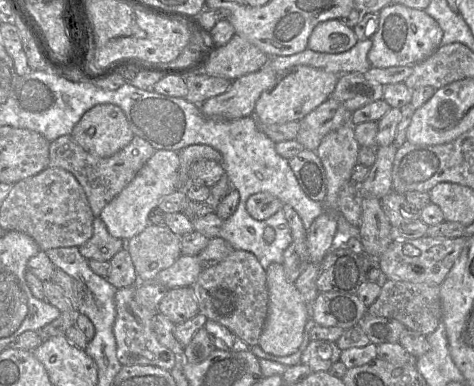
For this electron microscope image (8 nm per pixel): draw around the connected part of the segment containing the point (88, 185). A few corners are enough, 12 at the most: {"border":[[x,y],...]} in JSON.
{"border":[[68,134],[50,142],[48,167],[70,172],[95,217],[156,150],[135,136],[98,157]]}

